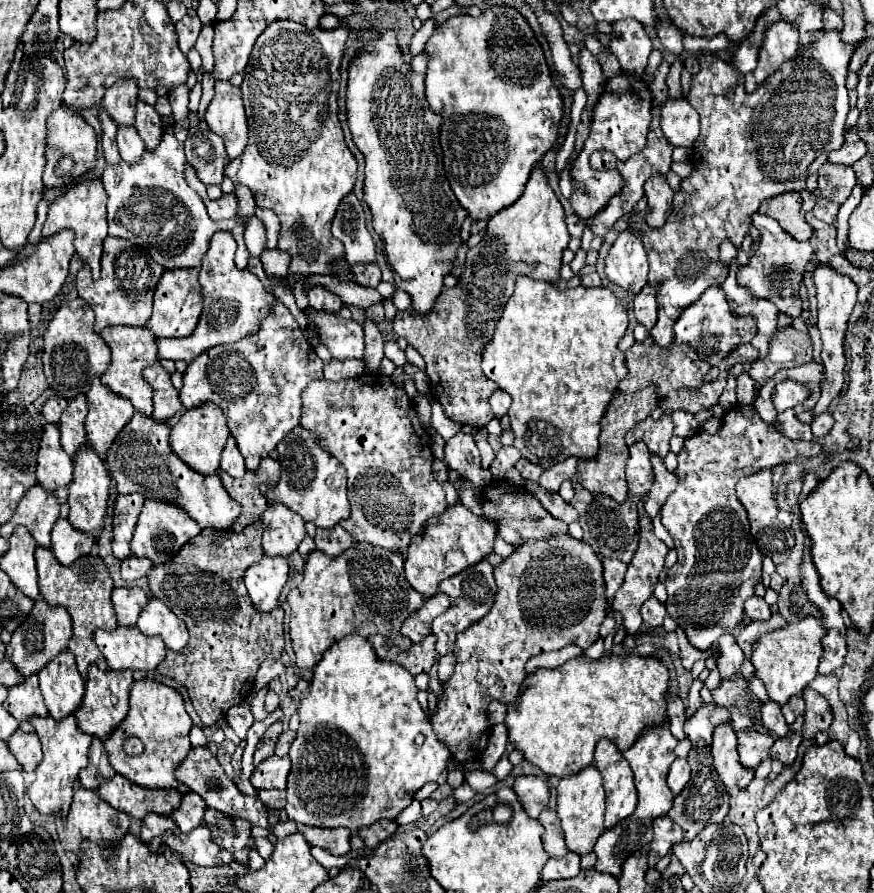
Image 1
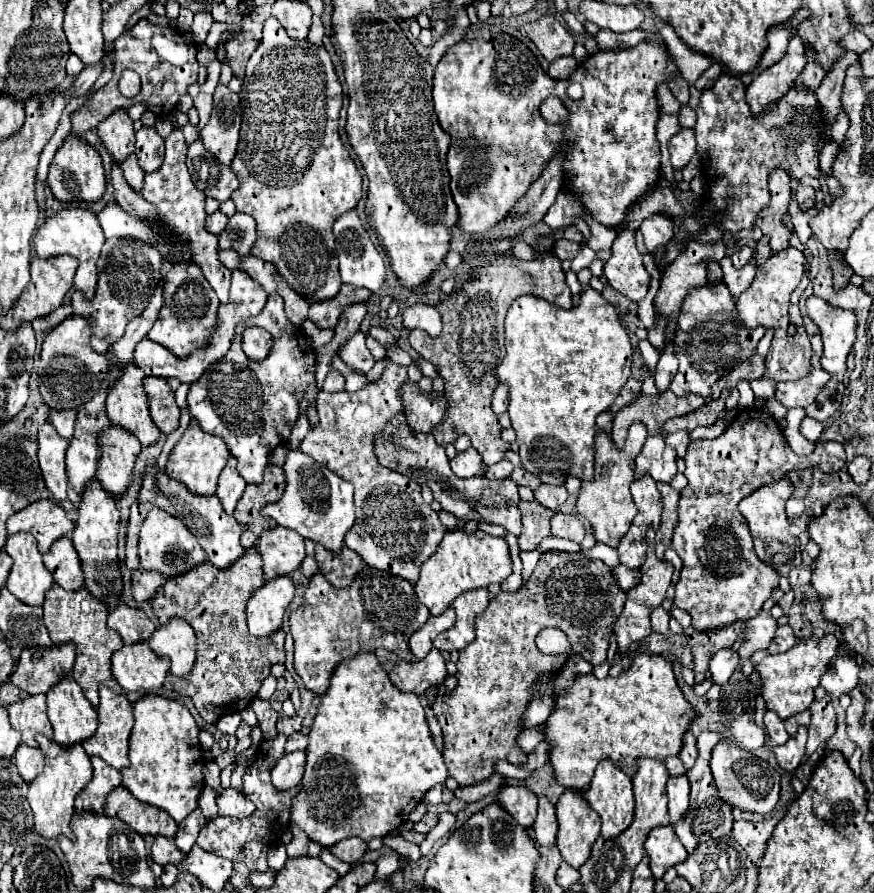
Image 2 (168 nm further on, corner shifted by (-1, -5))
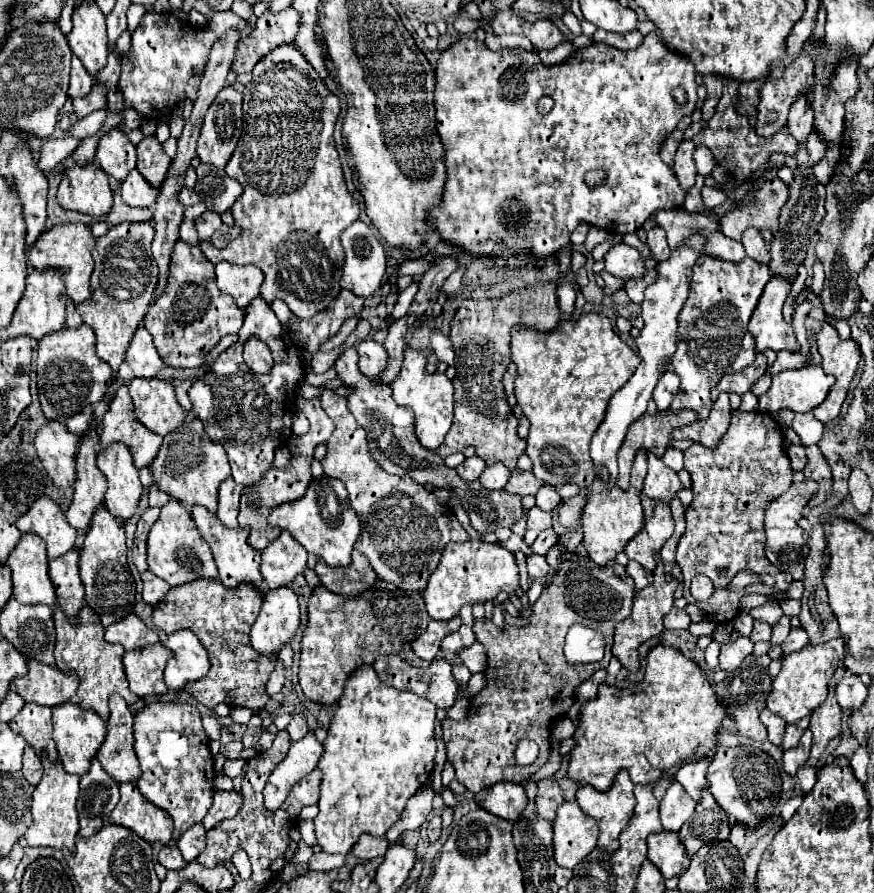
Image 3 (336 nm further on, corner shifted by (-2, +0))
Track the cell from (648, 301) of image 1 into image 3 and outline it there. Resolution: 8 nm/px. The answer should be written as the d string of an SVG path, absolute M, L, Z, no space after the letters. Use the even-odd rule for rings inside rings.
M779 178L771 184L759 184L751 202L745 202L731 212L727 212L721 220L721 230L727 238L741 242L741 236L747 228L769 228L777 232L777 218L781 206L787 202L787 184Z

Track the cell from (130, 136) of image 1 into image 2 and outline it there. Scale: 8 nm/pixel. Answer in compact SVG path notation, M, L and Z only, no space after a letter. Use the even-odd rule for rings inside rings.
M134 153L134 157L126 157L126 161L122 161L120 167L122 167L122 171L124 171L126 181L128 181L136 191L140 191L142 179L144 179L144 171L142 171L142 167L138 165L136 153Z

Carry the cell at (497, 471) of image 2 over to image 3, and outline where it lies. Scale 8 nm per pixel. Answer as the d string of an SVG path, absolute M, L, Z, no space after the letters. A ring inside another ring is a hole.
M495 464L495 466L487 466L485 472L481 474L479 482L483 484L483 488L487 490L503 490L507 480L511 476L511 470L503 464Z

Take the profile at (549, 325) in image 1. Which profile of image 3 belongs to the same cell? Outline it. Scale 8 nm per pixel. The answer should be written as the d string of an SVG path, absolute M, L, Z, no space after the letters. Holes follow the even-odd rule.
M593 312L583 314L577 322L569 320L559 324L555 330L545 334L519 328L511 340L511 352L511 358L517 364L517 404L531 422L527 436L527 456L533 460L533 474L551 486L577 484L579 488L587 488L595 478L589 456L589 442L603 422L611 396L635 374L635 368L641 364L639 354L613 332L609 318Z

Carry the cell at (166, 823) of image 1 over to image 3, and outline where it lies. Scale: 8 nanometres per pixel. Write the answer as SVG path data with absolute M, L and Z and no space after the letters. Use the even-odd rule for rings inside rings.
M165 846L161 852L159 852L159 862L167 868L167 870L179 870L183 868L187 862L183 860L181 852L175 848L175 846Z

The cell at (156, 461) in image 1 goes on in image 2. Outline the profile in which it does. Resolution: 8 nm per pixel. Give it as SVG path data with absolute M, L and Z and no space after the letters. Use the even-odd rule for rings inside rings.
M156 461L146 465L146 471L142 475L142 487L138 491L138 501L154 503L156 507L164 509L166 513L178 517L190 529L190 533L196 535L196 539L202 545L202 549L206 551L210 563L214 563L220 569L232 565L244 553L244 549L240 545L240 535L246 527L222 509L222 503L218 501L218 497L216 495L198 497L196 493L190 493L190 489L186 489L186 485L182 485L180 481L174 481L174 477L164 473L164 469L160 469L156 465Z

